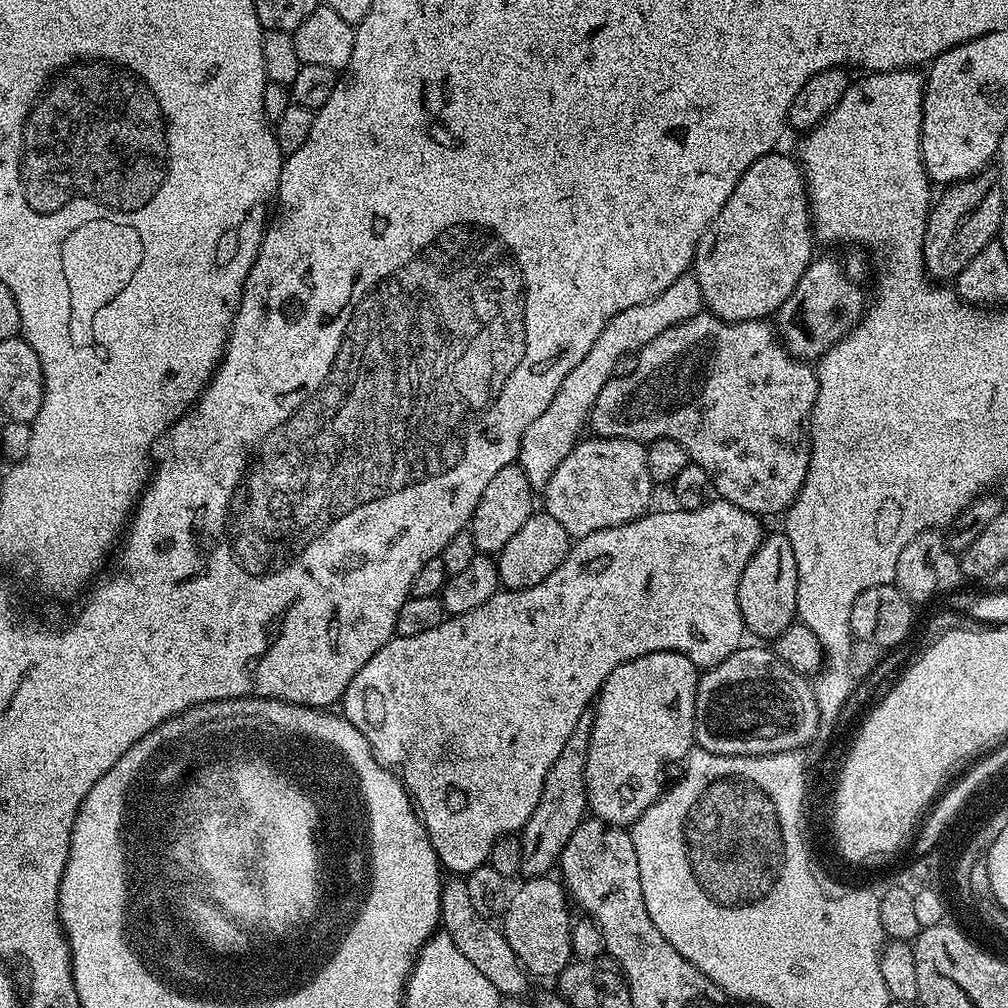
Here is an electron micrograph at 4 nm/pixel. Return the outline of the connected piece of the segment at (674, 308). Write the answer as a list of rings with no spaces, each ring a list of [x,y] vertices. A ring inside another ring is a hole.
[[[685,274],[674,278],[674,282],[670,282],[662,294],[650,298],[650,302],[638,302],[638,306],[630,306],[630,310],[622,310],[622,314],[614,314],[614,318],[606,322],[602,334],[594,338],[590,354],[586,354],[586,358],[582,358],[582,362],[578,362],[578,366],[574,366],[574,370],[562,378],[558,394],[554,394],[554,398],[550,398],[550,406],[546,406],[546,410],[542,410],[542,414],[530,422],[522,438],[518,465],[525,472],[533,490],[545,488],[550,482],[550,474],[554,474],[558,468],[558,462],[562,462],[562,458],[566,458],[566,454],[576,448],[582,436],[580,431],[589,423],[592,407],[602,386],[613,379],[618,358],[632,353],[639,354],[647,344],[654,342],[654,338],[658,338],[658,334],[662,334],[662,330],[684,324],[690,318],[700,315],[703,308],[704,299],[698,290],[695,275]]]

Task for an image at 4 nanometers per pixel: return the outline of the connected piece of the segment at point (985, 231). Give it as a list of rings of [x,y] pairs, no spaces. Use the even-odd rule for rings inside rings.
[[[985,170],[980,173],[979,176],[971,176],[968,180],[961,180],[958,184],[945,187],[943,189],[944,197],[940,201],[931,205],[928,213],[928,228],[924,231],[924,270],[928,273],[929,277],[936,282],[952,282],[955,281],[956,275],[965,268],[968,263],[974,258],[974,254],[981,252],[991,240],[997,239],[1000,230],[1000,219],[1006,214],[1006,208],[1004,208],[1004,200],[1006,200],[1005,193],[1000,191],[1000,186],[995,175],[991,176],[991,171]]]

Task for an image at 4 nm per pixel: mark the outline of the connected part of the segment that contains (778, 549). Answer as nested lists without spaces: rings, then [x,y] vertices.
[[[777,530],[777,532],[772,532],[763,537],[760,542],[760,548],[758,551],[754,553],[754,555],[750,558],[750,562],[746,566],[746,570],[742,570],[742,578],[740,579],[739,584],[736,585],[736,606],[738,609],[739,619],[744,620],[744,624],[749,628],[750,631],[753,632],[756,636],[761,636],[762,639],[768,640],[764,642],[772,642],[775,641],[777,636],[781,636],[784,631],[788,629],[788,627],[794,623],[797,619],[796,614],[796,599],[798,598],[798,562],[794,562],[794,546],[790,546],[790,538],[788,537],[787,532],[783,530]]]

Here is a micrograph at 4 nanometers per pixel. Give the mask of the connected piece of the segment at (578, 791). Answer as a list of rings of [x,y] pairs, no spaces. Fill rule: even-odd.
[[[591,711],[578,718],[578,726],[574,726],[574,734],[566,738],[566,746],[562,746],[558,758],[554,758],[554,766],[546,774],[546,782],[542,786],[542,798],[530,814],[519,833],[522,854],[520,867],[529,877],[547,876],[557,867],[566,842],[570,842],[570,834],[578,830],[578,826],[589,811],[588,791],[586,790],[586,754],[590,750],[590,734],[594,716]]]

